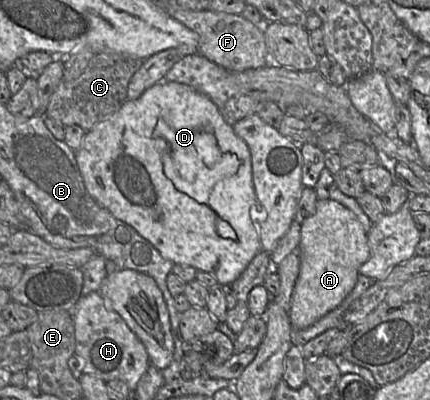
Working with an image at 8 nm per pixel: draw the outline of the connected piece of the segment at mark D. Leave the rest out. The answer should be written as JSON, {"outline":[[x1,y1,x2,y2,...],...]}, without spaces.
{"outline":[[163,80,148,88,135,100,126,100,120,109,86,131,81,146,75,151,79,171,92,198,115,218,132,226,173,264,184,264,212,275,218,285,231,285,261,251,261,243,251,219,251,207,257,203,252,181,251,154,248,145,238,137,219,113,215,104,194,88,177,82]]}

